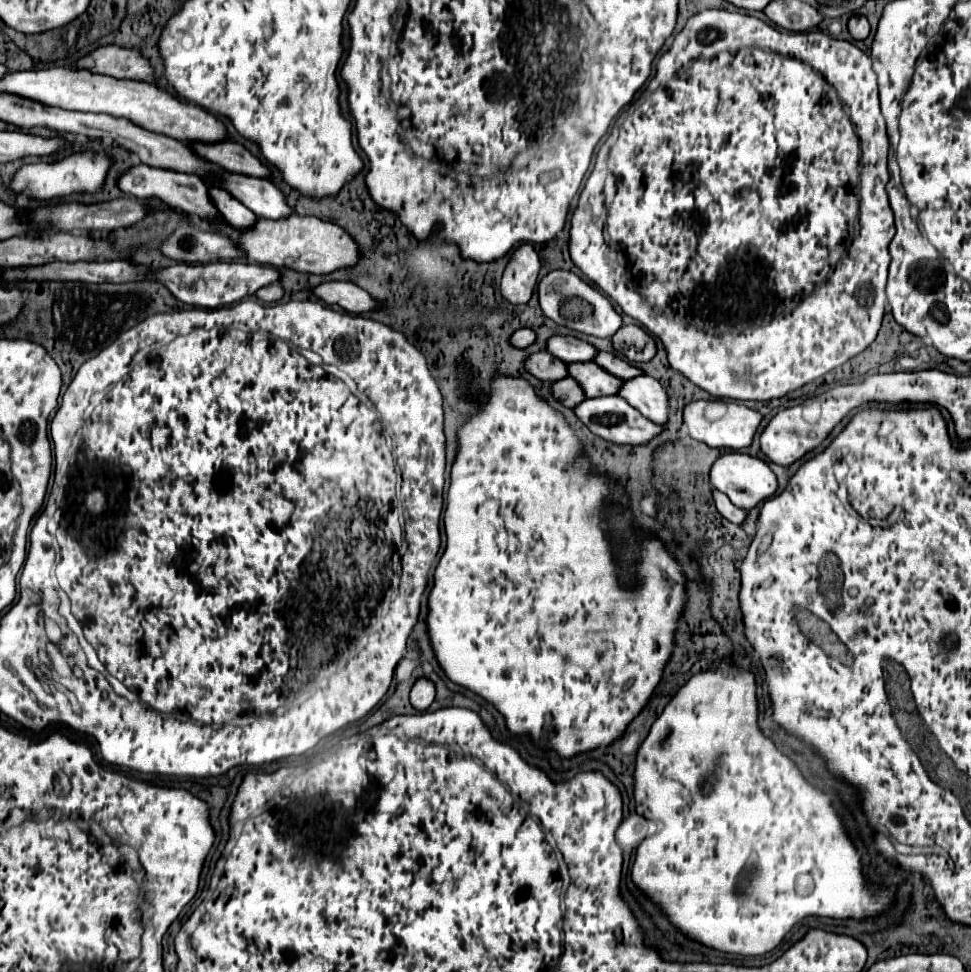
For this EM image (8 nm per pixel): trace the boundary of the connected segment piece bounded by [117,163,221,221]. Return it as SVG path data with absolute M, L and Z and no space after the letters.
M135 165L129 167L125 173L119 175L117 187L121 193L137 199L159 199L169 207L177 207L189 215L197 215L199 219L205 221L215 221L221 219L221 213L215 209L215 205L209 199L209 191L205 189L207 185L197 177L189 173L179 173L179 171L169 171L169 169L159 169L159 167L149 167L149 165Z

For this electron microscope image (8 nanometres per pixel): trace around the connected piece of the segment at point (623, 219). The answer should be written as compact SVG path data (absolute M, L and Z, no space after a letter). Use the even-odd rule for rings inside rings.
M705 9L689 17L687 25L673 39L669 51L665 51L657 63L659 69L657 75L653 77L653 87L649 81L647 91L643 91L639 101L633 107L629 107L631 111L623 117L619 125L619 137L611 147L607 159L609 175L605 179L605 185L597 187L595 167L593 167L593 173L589 175L585 189L579 195L579 203L573 211L571 231L569 231L571 259L593 285L597 285L623 309L625 315L637 319L645 329L649 329L651 335L659 337L659 341L667 351L667 361L673 369L677 369L683 377L687 377L691 383L695 383L709 395L719 399L729 397L741 401L745 399L769 401L775 397L783 397L815 381L817 377L823 377L831 369L843 365L845 361L865 351L877 337L883 311L887 305L885 283L891 263L887 247L895 235L893 211L889 207L886 191L886 184L889 182L890 142L885 119L879 109L877 75L871 67L871 57L865 55L853 43L843 39L833 39L819 31L807 31L807 33L779 31L757 17L723 9ZM709 51L719 51L719 53L709 59ZM615 253L621 255L625 267L617 265Z

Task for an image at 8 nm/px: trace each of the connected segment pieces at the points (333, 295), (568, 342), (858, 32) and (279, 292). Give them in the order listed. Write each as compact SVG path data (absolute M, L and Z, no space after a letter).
M325 281L313 287L313 295L327 305L335 303L351 313L365 313L377 307L377 303L369 297L367 291L363 291L355 283L345 281Z
M553 335L547 339L547 351L553 353L553 357L575 363L575 361L591 361L597 355L597 349L577 337L571 335Z
M851 15L849 17L849 33L853 35L853 39L865 39L869 35L871 27L865 15Z
M273 283L273 285L265 285L261 287L257 293L257 299L263 301L263 303L275 303L283 297L283 287L279 283Z

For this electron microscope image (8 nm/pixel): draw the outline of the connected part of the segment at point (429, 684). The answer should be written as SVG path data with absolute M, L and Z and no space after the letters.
M419 677L411 689L411 705L417 711L425 711L435 699L435 683L427 677Z

